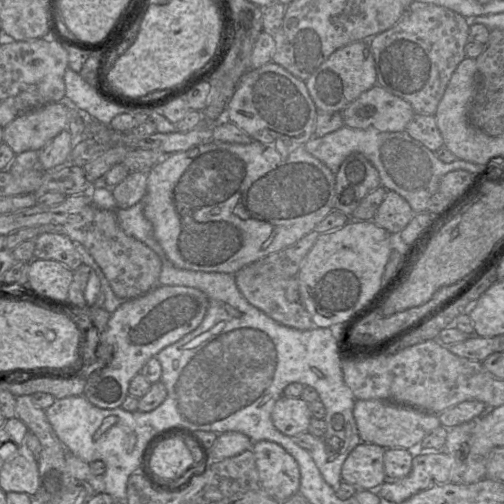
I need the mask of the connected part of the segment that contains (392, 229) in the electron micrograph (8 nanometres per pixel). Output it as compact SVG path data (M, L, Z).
M388 190L372 221L390 233L400 233L414 214L411 206L402 196Z

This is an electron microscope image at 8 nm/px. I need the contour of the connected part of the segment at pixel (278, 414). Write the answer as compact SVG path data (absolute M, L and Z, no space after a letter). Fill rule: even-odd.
M282 395L273 407L271 418L280 432L289 437L295 437L308 431L312 414L309 403L301 397Z

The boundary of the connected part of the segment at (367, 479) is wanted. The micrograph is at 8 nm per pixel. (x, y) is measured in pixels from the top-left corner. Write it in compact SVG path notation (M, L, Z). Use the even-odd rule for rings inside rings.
M366 442L358 444L342 465L341 478L360 490L377 490L386 480L385 448Z

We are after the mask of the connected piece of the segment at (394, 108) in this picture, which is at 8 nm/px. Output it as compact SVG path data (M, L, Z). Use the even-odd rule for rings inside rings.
M374 85L340 111L344 124L351 128L366 129L373 127L382 132L404 131L415 114L410 103L390 93L379 85Z

